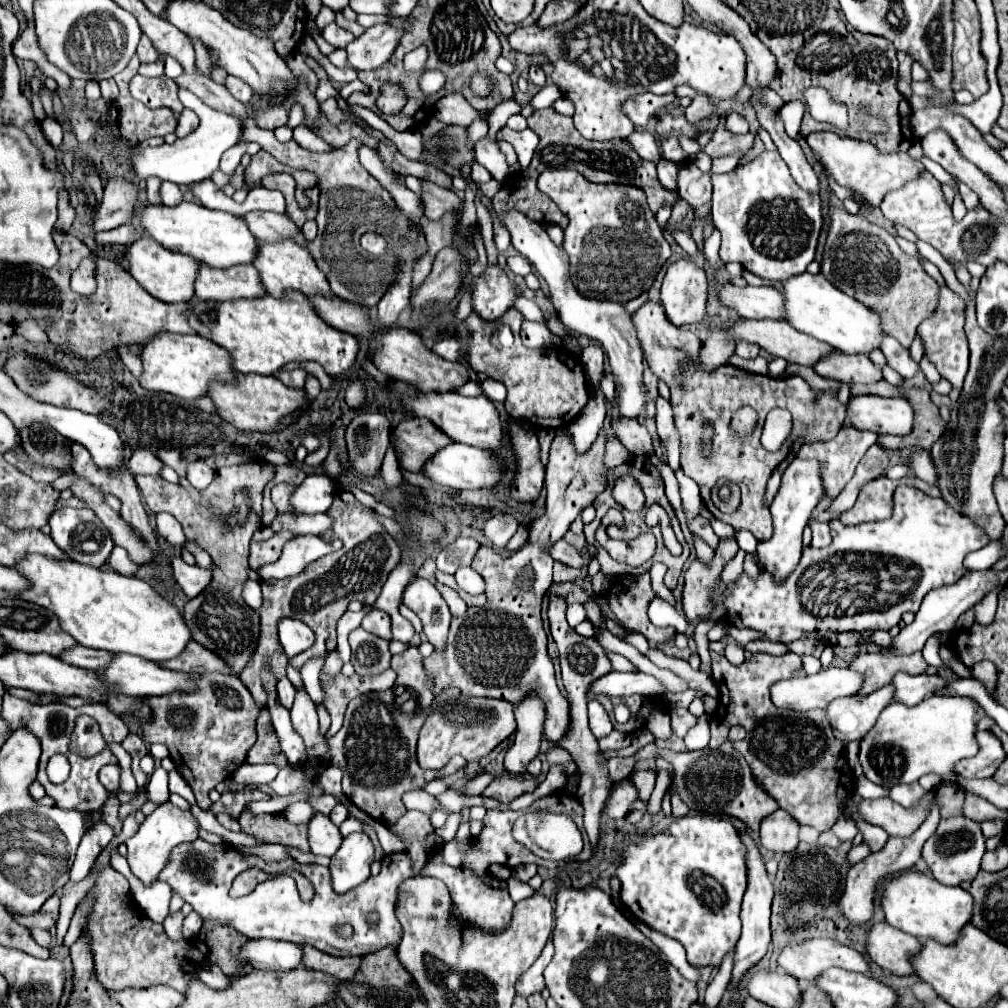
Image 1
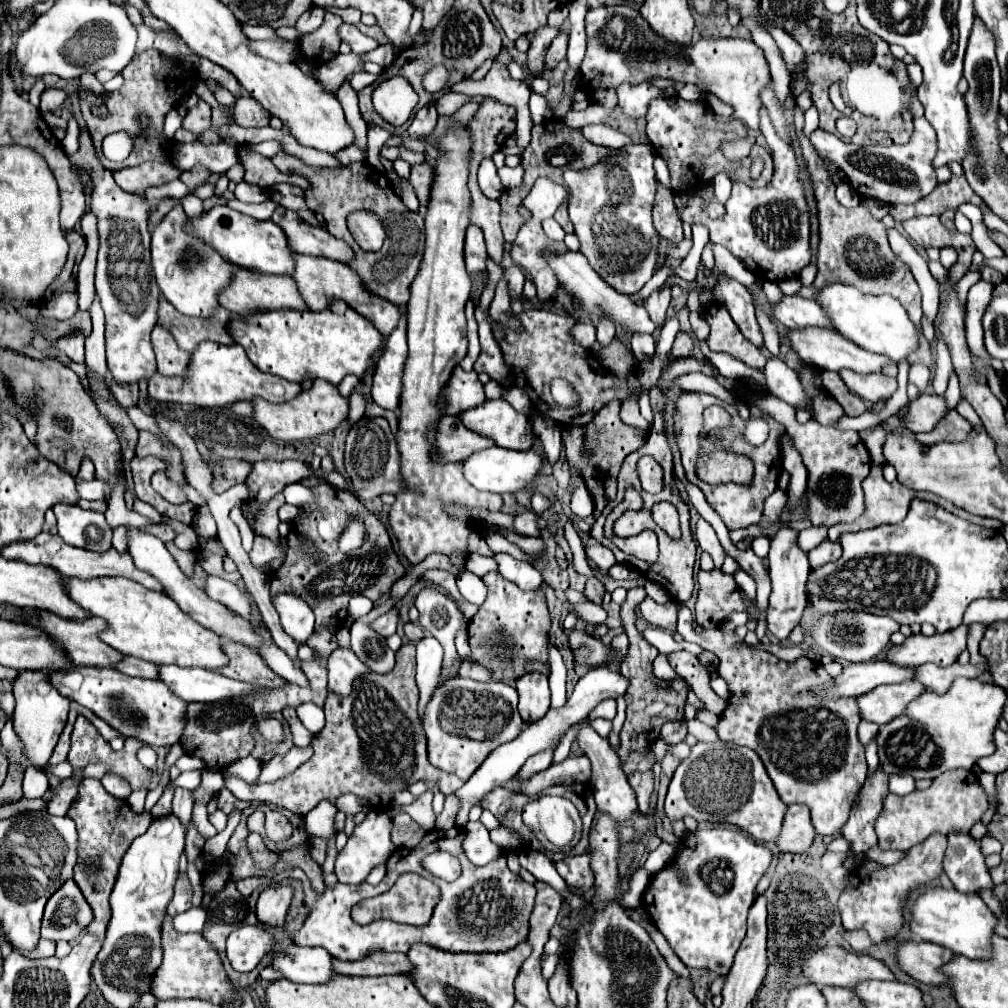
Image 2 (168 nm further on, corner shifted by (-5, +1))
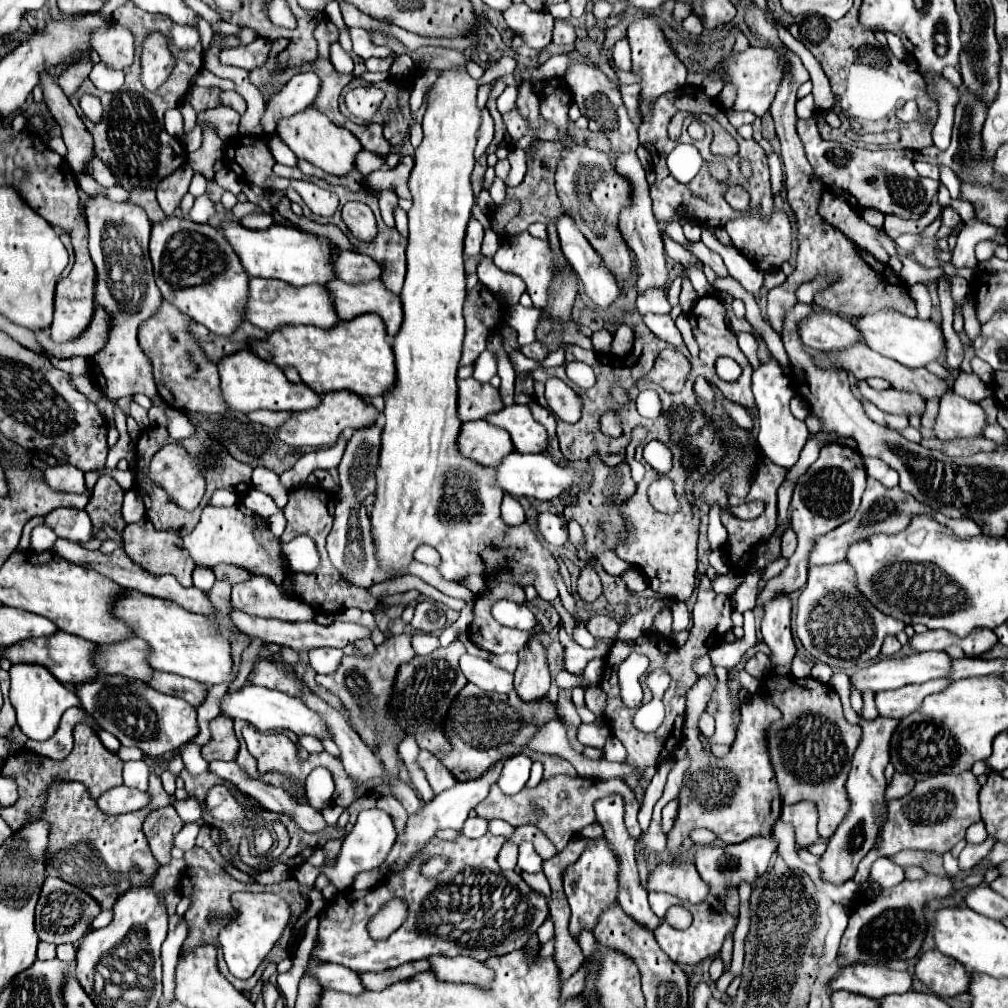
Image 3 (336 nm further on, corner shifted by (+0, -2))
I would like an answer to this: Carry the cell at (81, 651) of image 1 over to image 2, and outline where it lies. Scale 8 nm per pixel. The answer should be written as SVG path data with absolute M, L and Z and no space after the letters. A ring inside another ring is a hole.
M124 655L116 665L114 665L118 671L126 673L126 675L132 675L132 677L144 677L144 679L156 679L156 665L144 661L144 659L136 659L136 657L130 657L130 655Z

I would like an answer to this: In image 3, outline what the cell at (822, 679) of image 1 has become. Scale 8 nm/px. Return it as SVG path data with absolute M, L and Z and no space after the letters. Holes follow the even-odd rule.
M919 652L919 654L905 656L905 658L885 658L853 674L851 684L857 686L861 692L863 690L881 692L881 690L893 690L899 686L907 686L907 684L921 684L933 678L947 678L947 670L951 670L951 662L953 658L947 652Z

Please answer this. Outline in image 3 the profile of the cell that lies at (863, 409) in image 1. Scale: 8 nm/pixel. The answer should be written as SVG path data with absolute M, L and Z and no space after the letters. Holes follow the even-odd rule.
M945 394L941 398L933 432L941 440L973 438L983 436L985 426L987 426L987 414L979 404L965 400L957 394Z

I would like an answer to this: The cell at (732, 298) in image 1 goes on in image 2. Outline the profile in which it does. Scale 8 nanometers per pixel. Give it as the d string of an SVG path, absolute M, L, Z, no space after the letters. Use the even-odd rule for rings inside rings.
M784 295L780 303L774 303L772 307L772 319L786 325L788 329L798 329L798 327L826 327L830 329L828 317L822 313L820 305L814 299L804 299L800 295Z

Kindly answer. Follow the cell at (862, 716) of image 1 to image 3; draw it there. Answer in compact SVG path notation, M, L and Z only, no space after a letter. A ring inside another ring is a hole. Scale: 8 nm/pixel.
M943 678L943 680L929 680L923 684L915 684L915 686L901 686L899 690L877 692L875 704L877 704L881 716L901 720L907 714L913 714L921 706L925 696L945 690L949 684L951 682L947 682L947 678Z

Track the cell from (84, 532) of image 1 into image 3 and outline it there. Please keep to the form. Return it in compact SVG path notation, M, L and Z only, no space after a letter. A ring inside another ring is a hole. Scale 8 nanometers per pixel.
M55 508L45 514L45 524L59 536L71 542L87 542L91 540L91 518L85 510L77 508Z

